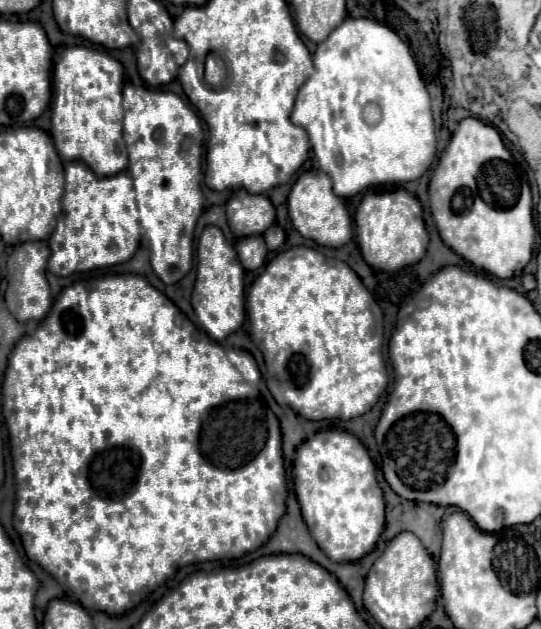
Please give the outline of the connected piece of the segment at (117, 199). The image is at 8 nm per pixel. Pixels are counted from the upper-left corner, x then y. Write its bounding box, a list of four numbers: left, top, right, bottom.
[49,164,139,276]

